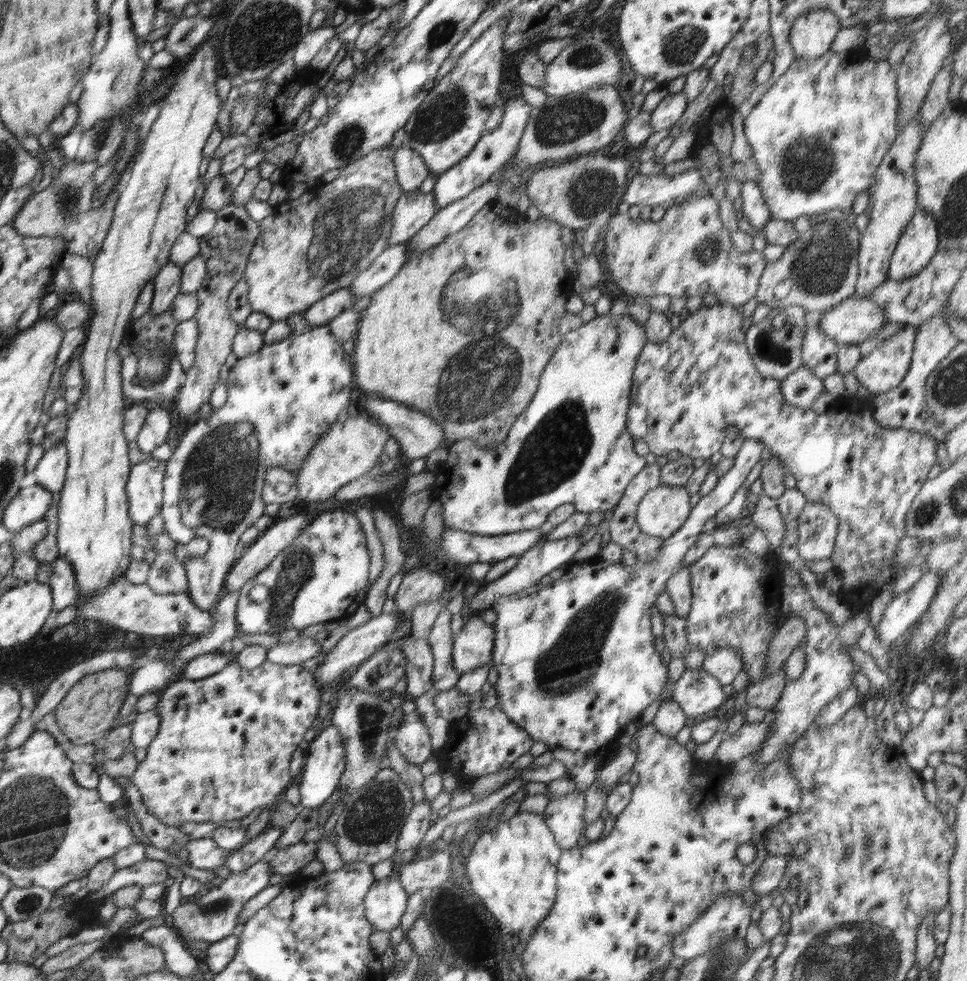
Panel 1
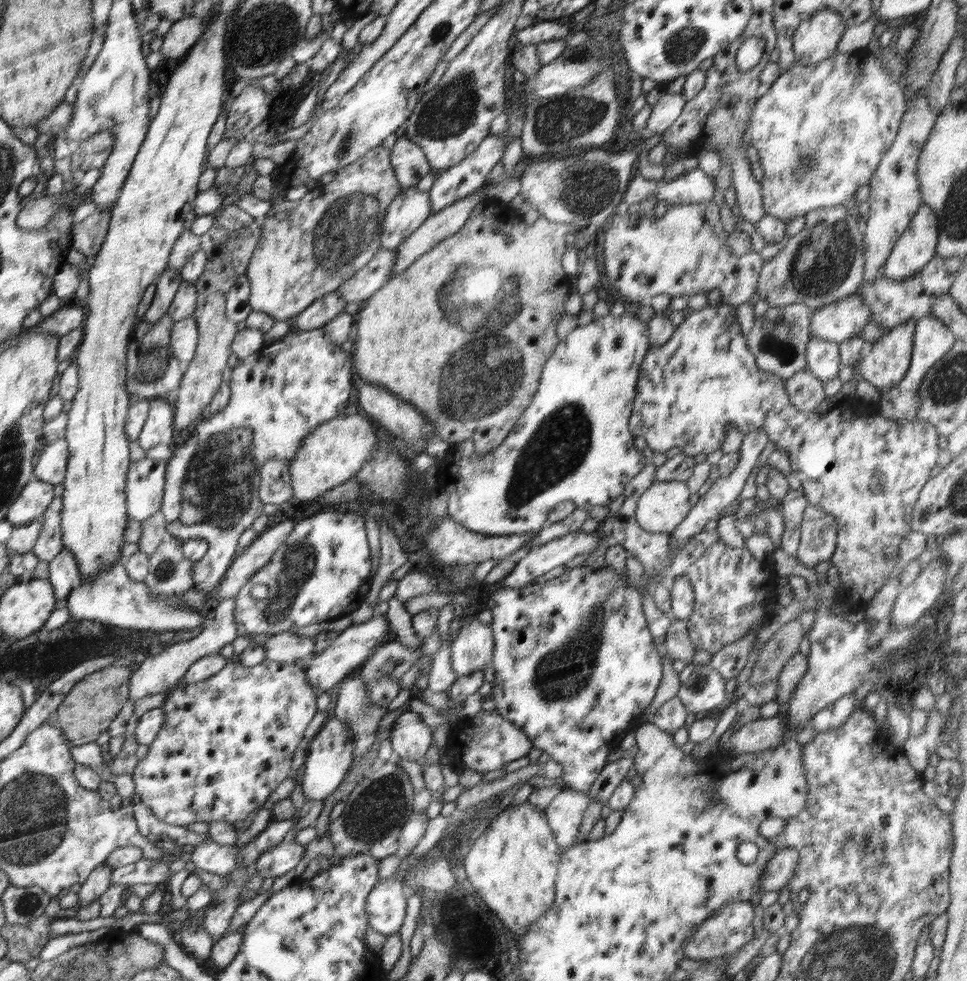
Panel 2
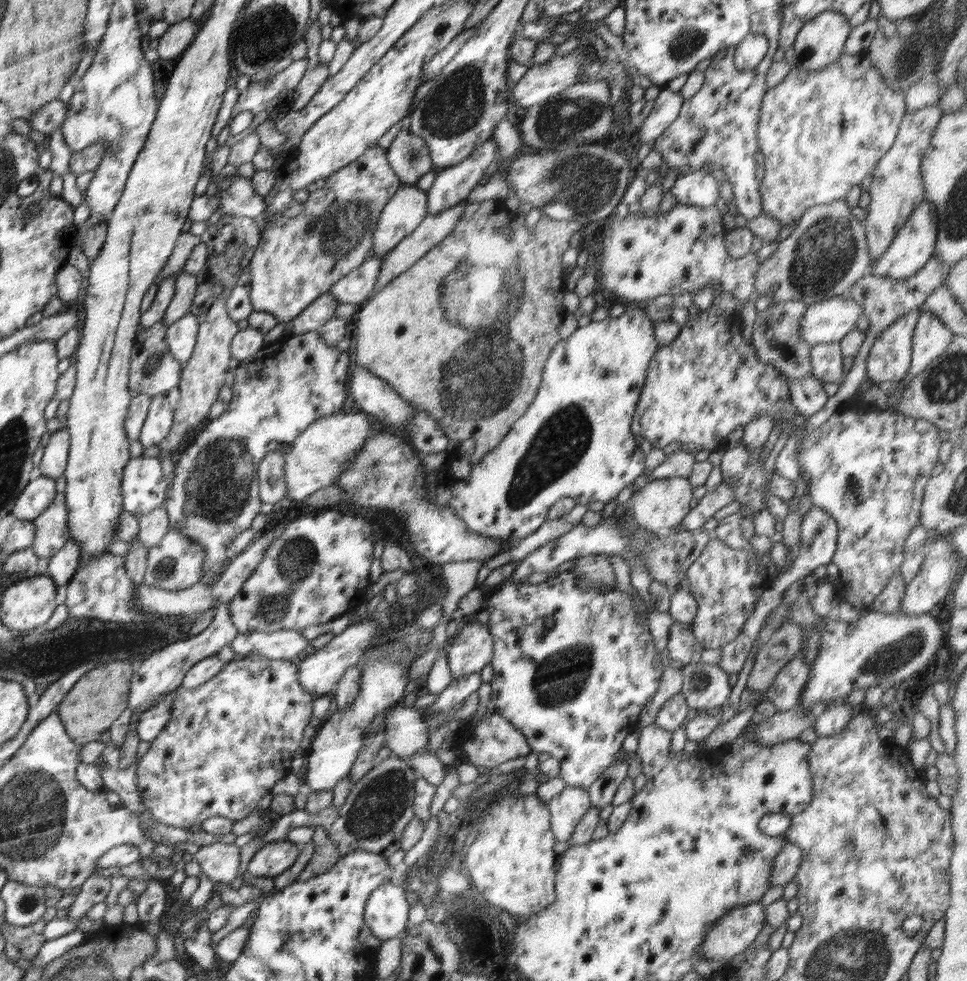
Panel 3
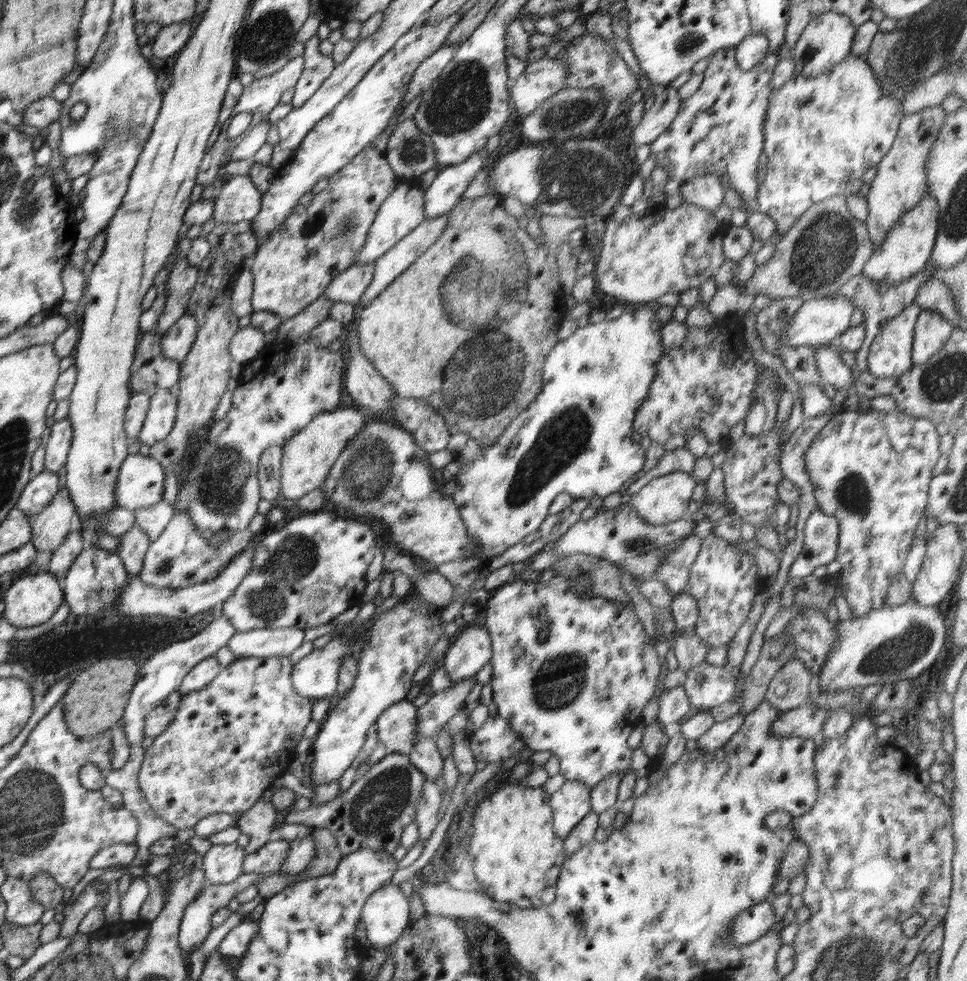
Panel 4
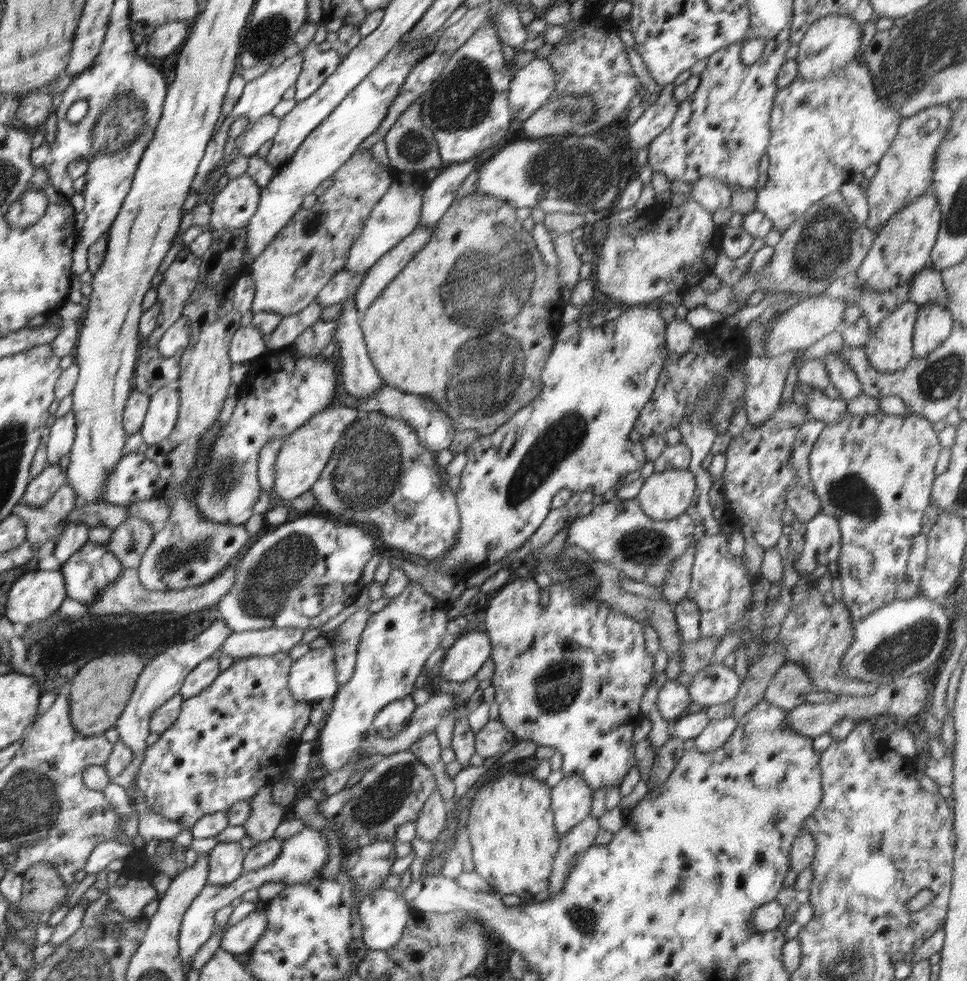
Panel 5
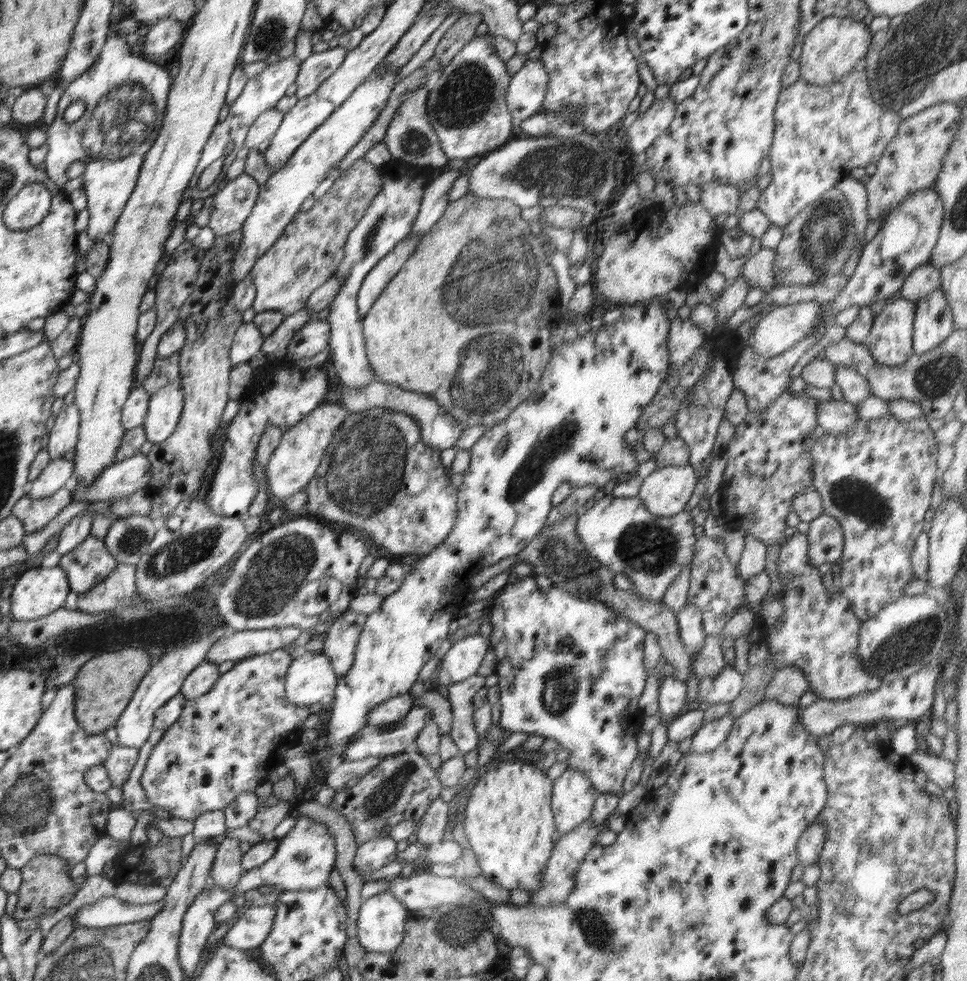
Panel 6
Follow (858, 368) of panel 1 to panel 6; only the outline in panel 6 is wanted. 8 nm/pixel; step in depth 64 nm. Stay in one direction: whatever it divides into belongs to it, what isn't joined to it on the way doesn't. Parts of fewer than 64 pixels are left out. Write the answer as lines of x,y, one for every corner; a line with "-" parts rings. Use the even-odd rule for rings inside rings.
900,295
888,299
872,323
868,337
862,342
871,352
873,359
884,366
898,366
913,355
913,322
917,303

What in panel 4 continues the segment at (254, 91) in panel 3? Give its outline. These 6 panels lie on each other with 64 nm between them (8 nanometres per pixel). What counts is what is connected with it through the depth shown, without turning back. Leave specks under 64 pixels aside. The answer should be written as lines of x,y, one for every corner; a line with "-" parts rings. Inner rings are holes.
296,56
296,58
291,59
284,68
278,70
278,72
272,73
271,76
260,78
260,80
254,80
249,86
244,87
243,94
240,96
239,101
234,106
231,118
228,118
228,121
224,123
222,126
221,132
218,136
218,139
214,143
214,145
210,148
210,150
205,152
204,158
202,158
202,162
199,168
199,173
196,179
197,184
200,183
205,187
206,184
212,184
218,172
222,172
220,170
220,165
222,162
230,162
231,160
231,152
233,148
242,141
242,136
228,140
226,136
226,131
228,130
228,125
231,124
232,118
236,114
240,114
240,112
250,112
252,114
252,123
250,128
256,127
258,124
262,123
262,121
268,121
268,114
272,111
272,109
279,103
279,100
282,98
282,94
286,92
286,90
294,87
300,76
302,75
304,67
303,56

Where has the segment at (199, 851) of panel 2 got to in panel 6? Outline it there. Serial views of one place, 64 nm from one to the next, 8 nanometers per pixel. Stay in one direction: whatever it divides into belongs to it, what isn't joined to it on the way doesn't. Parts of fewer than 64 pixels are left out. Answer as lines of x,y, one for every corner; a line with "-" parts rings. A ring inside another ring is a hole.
226,838
219,844
212,870
210,871
210,883
214,887
231,889
236,886
244,872
241,867
243,857
237,838

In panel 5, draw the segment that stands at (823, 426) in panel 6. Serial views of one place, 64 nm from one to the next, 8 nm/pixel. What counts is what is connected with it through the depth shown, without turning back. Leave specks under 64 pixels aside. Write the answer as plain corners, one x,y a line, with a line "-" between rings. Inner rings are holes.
815,388
812,391
812,398
807,403
807,415
805,418
808,421
824,421
826,426
830,423
837,423
839,418
846,414
848,414
846,400
830,398
821,389

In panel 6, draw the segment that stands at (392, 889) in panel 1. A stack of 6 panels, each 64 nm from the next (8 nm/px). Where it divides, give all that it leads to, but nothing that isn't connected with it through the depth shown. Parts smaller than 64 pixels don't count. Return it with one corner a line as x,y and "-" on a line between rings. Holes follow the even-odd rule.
384,891
362,901
358,936
366,952
389,952
400,946
408,913
392,893

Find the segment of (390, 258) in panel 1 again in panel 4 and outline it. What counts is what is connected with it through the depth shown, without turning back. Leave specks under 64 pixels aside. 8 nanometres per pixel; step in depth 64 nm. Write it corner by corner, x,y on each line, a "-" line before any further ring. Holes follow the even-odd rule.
374,263
350,265
348,270
338,273
326,287
322,296
334,302
350,302
357,305
360,297
371,285

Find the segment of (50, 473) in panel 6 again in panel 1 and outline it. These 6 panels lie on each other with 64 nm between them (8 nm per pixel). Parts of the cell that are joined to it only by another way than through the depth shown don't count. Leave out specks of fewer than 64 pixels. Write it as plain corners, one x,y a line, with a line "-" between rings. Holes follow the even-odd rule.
39,484
20,491
3,512
2,524
13,536
41,520
49,509
52,492

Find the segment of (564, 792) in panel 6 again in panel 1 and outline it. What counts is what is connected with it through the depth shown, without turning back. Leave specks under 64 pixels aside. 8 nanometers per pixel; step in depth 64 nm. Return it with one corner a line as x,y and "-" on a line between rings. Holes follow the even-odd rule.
576,789
568,795
550,800
543,817
555,841
564,851
584,842
586,824
583,815
586,808
585,793

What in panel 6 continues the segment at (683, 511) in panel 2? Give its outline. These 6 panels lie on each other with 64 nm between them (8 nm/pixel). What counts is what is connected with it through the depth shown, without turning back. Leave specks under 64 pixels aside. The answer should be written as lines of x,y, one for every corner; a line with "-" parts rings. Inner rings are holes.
689,464
655,469
640,482
637,497
657,517
684,511
698,486
696,471

